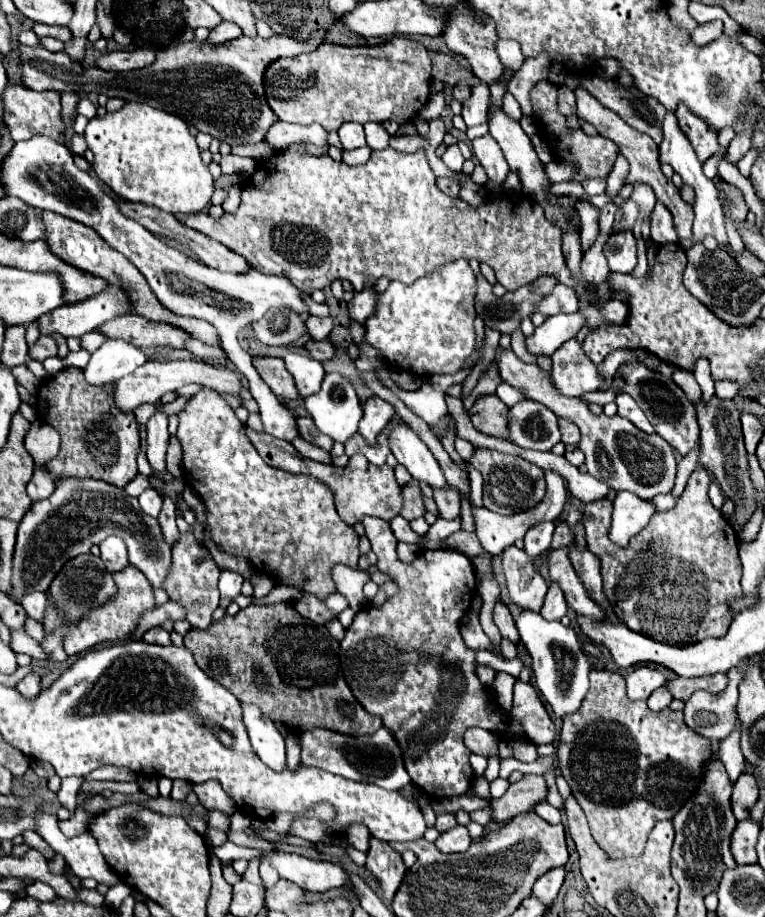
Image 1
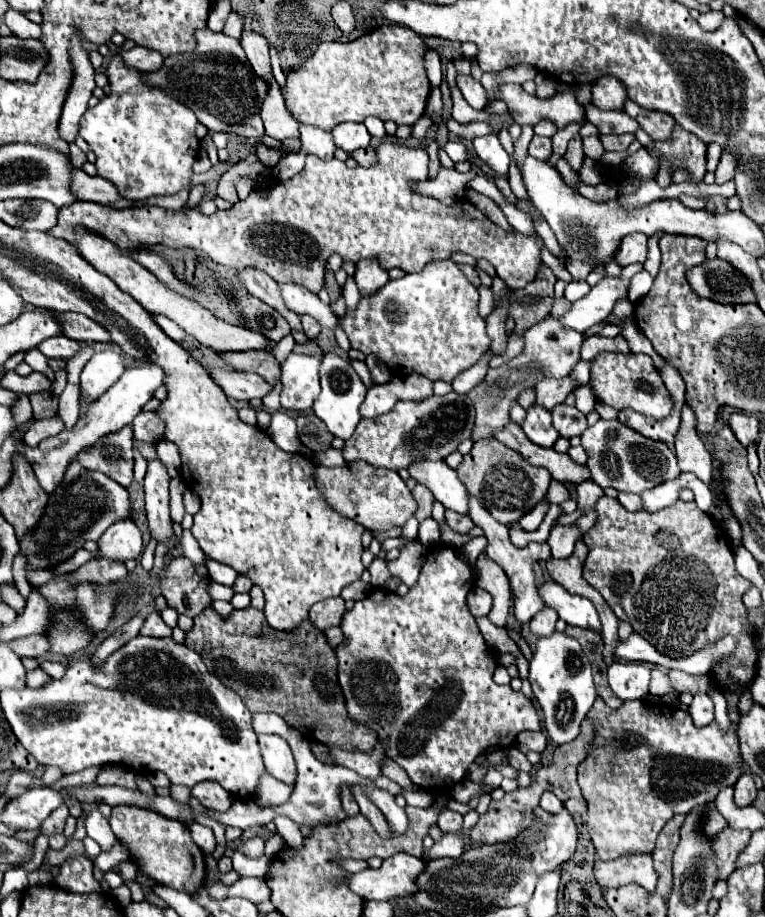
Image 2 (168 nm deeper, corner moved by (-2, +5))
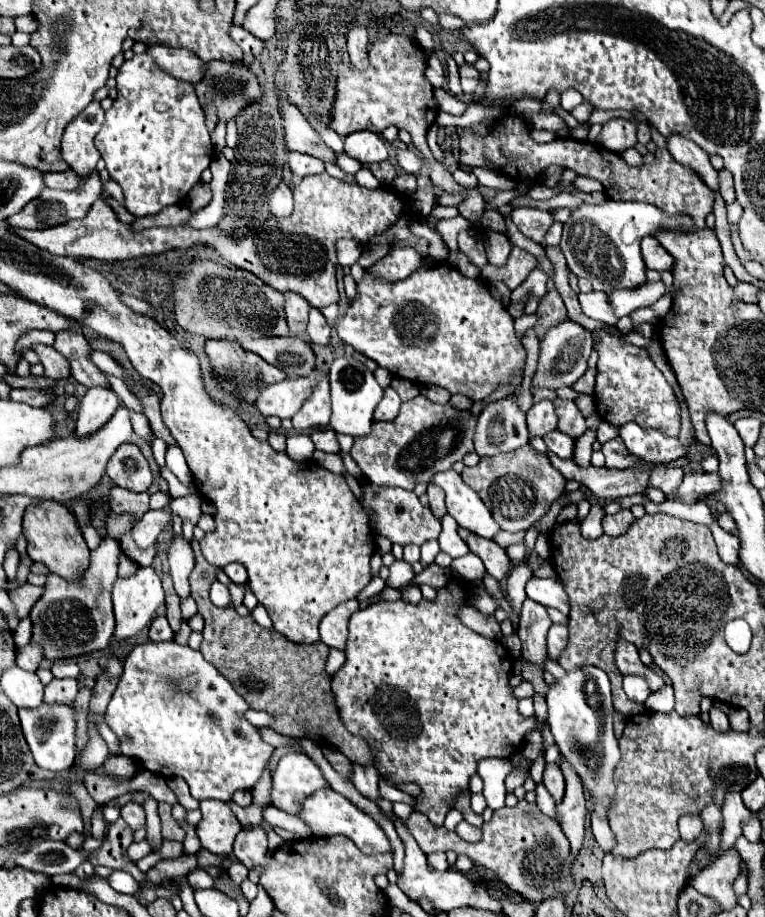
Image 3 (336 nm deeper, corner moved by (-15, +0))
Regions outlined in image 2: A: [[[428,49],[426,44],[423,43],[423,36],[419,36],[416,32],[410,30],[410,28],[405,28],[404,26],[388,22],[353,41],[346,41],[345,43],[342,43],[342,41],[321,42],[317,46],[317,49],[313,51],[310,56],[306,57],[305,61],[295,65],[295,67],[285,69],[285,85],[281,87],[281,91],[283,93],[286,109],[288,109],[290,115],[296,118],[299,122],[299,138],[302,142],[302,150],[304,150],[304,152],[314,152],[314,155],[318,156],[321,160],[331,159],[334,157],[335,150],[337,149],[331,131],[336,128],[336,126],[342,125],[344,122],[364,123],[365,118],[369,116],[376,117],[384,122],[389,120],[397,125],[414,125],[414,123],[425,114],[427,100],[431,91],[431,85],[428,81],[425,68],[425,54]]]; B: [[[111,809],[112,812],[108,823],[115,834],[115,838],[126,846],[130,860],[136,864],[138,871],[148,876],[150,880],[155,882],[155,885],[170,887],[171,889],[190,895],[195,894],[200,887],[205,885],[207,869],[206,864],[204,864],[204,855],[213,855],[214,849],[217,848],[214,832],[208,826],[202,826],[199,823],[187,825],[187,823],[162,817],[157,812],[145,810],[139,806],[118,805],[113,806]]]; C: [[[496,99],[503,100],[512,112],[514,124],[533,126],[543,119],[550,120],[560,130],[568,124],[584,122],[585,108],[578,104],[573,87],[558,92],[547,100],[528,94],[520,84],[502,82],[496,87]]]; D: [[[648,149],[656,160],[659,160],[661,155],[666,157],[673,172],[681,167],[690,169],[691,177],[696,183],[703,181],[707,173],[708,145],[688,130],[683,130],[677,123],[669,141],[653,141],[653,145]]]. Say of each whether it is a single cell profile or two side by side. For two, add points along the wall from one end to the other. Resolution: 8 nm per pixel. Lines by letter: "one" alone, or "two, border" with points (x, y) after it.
A: two, border (299, 123), (317, 125), (323, 130), (330, 132)
B: two, border (189, 825), (188, 829), (193, 841), (204, 854)
C: one
D: one

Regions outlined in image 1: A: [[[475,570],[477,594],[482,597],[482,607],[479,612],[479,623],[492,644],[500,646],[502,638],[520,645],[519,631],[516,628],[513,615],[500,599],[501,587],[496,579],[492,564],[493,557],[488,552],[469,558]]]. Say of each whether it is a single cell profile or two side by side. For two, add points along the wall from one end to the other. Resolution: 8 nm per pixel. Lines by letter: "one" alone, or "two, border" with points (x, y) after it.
A: two, border (499, 598), (492, 609), (492, 622), (503, 637)

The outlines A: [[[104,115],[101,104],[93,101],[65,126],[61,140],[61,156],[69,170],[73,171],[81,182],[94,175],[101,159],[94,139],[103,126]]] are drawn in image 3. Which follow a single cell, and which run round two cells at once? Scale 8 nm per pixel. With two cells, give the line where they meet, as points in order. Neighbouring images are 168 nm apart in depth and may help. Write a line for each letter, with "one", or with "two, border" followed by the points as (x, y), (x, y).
A: one

